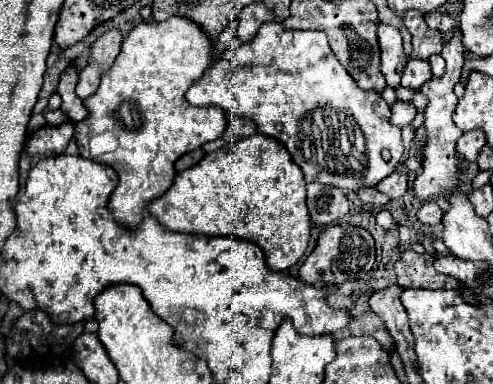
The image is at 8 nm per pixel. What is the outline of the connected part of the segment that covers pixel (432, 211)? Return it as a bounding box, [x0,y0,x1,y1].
[417,202,445,226]

